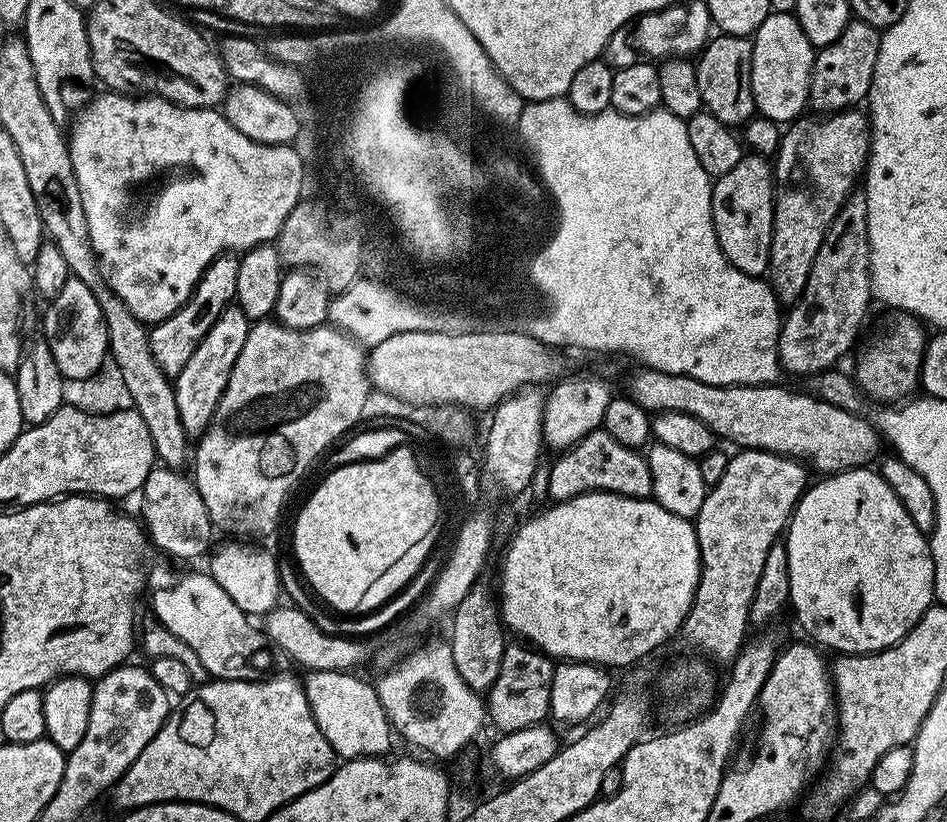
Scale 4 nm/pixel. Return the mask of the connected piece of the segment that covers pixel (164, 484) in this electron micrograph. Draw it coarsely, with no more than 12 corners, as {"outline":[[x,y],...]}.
{"outline":[[153,468],[138,493],[155,547],[196,560],[214,525],[195,483]]}

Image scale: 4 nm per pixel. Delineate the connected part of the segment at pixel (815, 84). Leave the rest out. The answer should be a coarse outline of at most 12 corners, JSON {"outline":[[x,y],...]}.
{"outline":[[852,18],[816,52],[817,113],[865,103],[881,29]]}

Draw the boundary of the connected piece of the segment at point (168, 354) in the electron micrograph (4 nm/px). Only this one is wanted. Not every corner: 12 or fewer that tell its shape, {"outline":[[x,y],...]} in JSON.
{"outline":[[239,255],[219,256],[192,297],[148,328],[150,354],[182,374],[235,301]]}

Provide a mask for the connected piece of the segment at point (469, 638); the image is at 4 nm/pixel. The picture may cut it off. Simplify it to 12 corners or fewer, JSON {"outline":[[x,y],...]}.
{"outline":[[486,576],[453,612],[452,648],[462,680],[492,688],[508,645]]}

